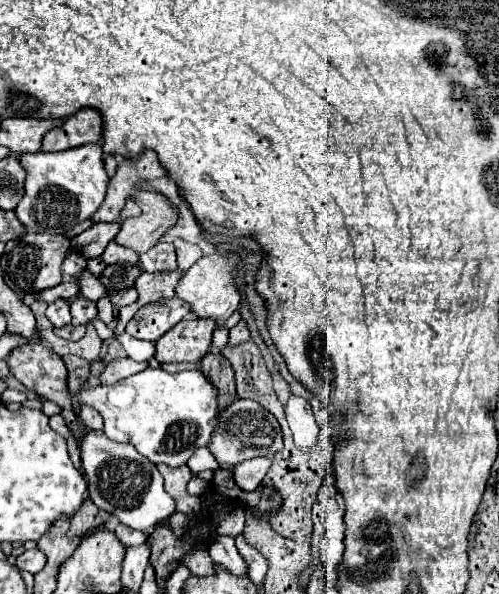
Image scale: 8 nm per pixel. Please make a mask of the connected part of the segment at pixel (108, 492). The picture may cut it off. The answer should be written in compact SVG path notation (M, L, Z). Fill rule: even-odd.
M90 430L84 436L80 450L82 450L82 468L88 480L90 500L98 508L116 516L122 524L140 532L146 530L150 532L158 522L170 518L176 512L176 502L164 490L164 480L156 464L150 462L146 456L138 454L134 446L114 442L104 434Z

